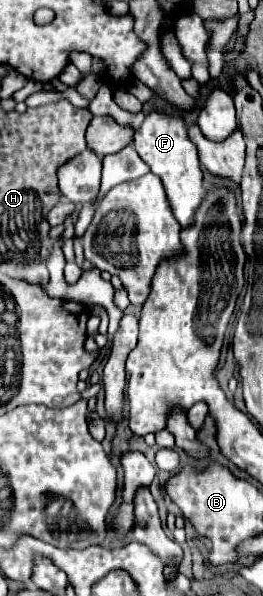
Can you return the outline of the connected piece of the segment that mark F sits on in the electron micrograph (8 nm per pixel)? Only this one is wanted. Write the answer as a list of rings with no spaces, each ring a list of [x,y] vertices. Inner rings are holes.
[[[151,109],[147,117],[143,119],[141,127],[135,129],[135,151],[139,157],[151,167],[155,175],[163,181],[163,187],[167,191],[167,199],[171,203],[175,219],[185,227],[193,221],[193,213],[199,207],[201,199],[205,197],[203,187],[203,173],[197,159],[197,147],[187,137],[187,125],[183,115],[179,113],[161,113],[157,109]]]

